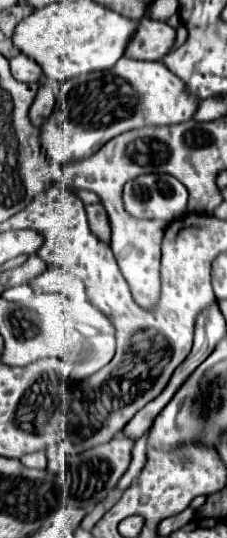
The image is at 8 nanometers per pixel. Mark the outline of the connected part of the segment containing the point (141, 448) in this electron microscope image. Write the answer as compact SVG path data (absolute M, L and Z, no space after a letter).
M146 433L135 441L129 468L117 484L119 490L124 491L127 489L131 483L137 479L145 466L147 460L147 439L148 434Z

